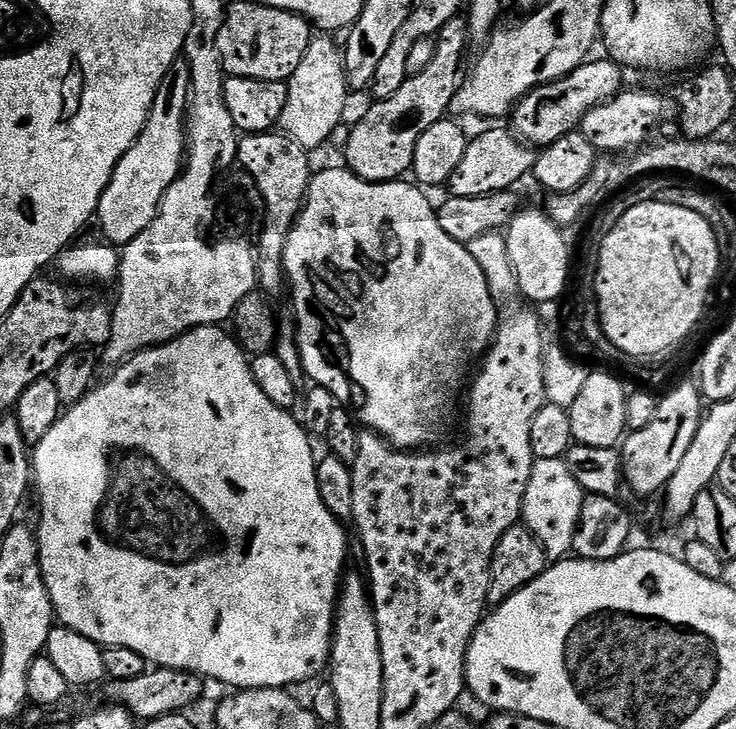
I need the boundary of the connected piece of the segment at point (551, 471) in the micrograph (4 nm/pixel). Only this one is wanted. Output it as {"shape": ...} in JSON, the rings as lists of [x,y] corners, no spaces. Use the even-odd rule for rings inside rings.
{"shape":[[[563,459],[536,460],[533,463],[530,482],[526,486],[522,524],[538,538],[549,561],[559,562],[572,552],[574,534],[578,518],[582,514],[585,495],[584,489],[576,481],[574,474],[570,474]]]}

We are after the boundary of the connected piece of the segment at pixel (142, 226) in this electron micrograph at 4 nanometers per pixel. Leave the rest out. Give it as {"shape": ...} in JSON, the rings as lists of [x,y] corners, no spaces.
{"shape":[[[177,62],[166,74],[166,78],[154,98],[154,106],[146,118],[146,126],[142,130],[142,134],[138,134],[134,146],[130,146],[130,150],[126,150],[126,154],[118,162],[118,166],[100,199],[96,216],[98,217],[98,224],[100,220],[101,226],[104,227],[103,239],[107,243],[113,246],[129,244],[134,238],[138,238],[138,234],[142,234],[142,230],[146,230],[146,226],[150,226],[154,222],[156,216],[160,215],[162,198],[166,194],[166,190],[170,190],[172,183],[179,178],[186,159],[189,91],[190,70],[188,65],[184,62]]]}

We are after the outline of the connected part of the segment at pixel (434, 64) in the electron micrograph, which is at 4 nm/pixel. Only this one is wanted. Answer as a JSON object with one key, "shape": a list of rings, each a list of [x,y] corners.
{"shape":[[[463,15],[453,17],[435,37],[434,58],[430,58],[426,70],[409,76],[406,82],[402,82],[402,90],[390,94],[390,98],[369,103],[364,117],[356,125],[351,125],[348,142],[342,148],[343,163],[348,171],[371,184],[385,184],[411,173],[418,140],[430,126],[445,119],[447,108],[453,107],[456,89],[462,83],[460,59],[469,40],[467,19]]]}

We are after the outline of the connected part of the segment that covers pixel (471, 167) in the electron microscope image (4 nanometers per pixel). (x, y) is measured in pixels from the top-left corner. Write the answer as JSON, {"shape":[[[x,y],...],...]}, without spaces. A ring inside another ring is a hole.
{"shape":[[[488,128],[481,136],[472,136],[467,141],[465,157],[446,183],[451,195],[458,198],[478,198],[491,192],[506,192],[515,189],[515,184],[531,173],[536,152],[521,143],[515,131],[505,128]]]}

